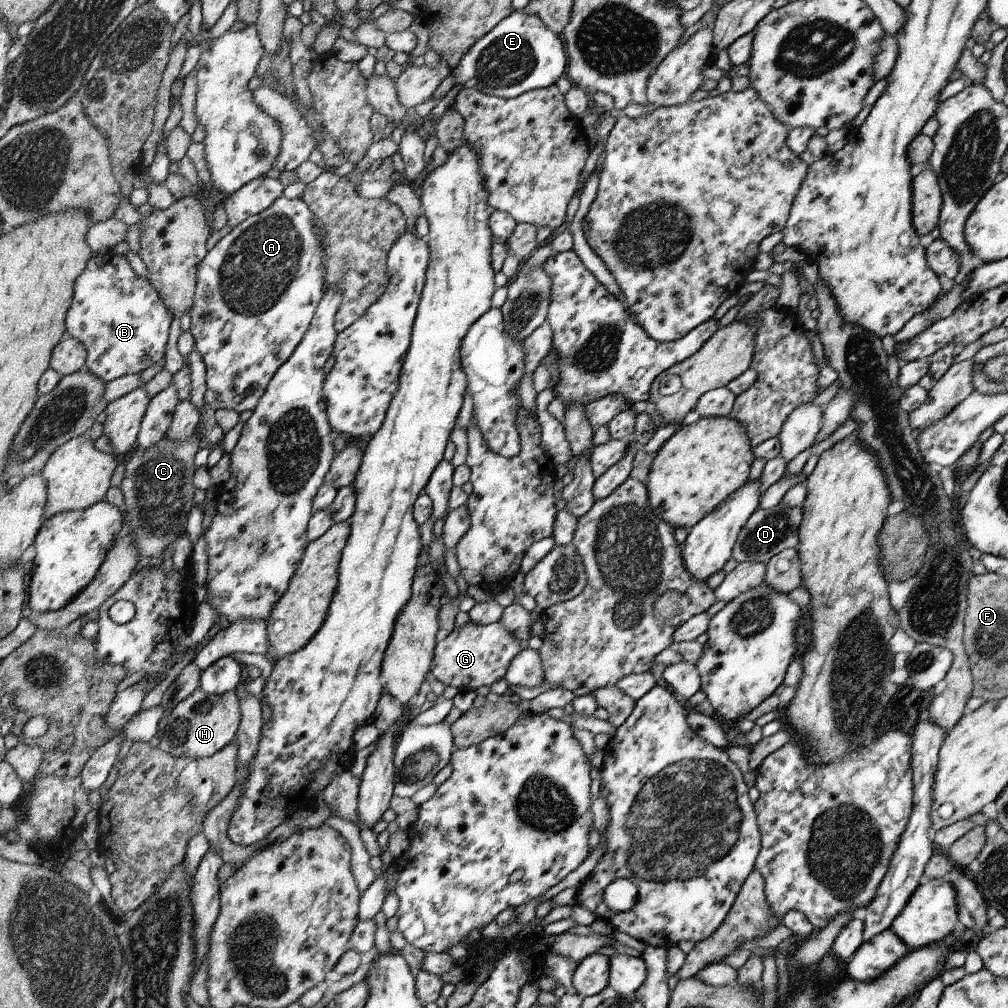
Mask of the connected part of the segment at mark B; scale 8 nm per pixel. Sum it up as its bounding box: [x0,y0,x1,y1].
[67,252,172,383]

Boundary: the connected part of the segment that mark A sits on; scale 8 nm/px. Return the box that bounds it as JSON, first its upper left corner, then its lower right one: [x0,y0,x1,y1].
[189,195,325,417]

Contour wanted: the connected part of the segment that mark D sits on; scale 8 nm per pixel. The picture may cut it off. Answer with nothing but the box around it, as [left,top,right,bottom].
[733,502,803,563]

